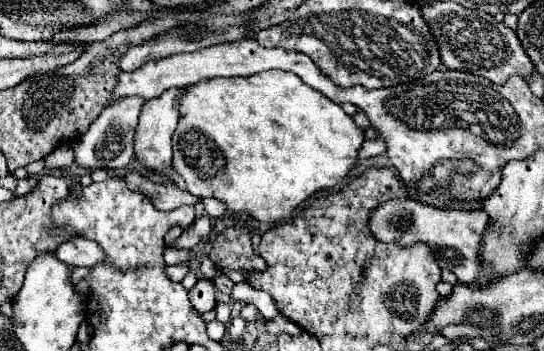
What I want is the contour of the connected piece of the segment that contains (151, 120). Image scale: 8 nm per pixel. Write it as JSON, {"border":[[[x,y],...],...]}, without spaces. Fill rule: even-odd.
{"border":[[[174,88],[174,90],[166,90],[162,96],[154,98],[154,100],[148,100],[144,106],[142,106],[142,112],[140,112],[140,120],[138,120],[138,126],[136,126],[136,134],[134,134],[134,156],[136,160],[148,170],[148,172],[156,172],[156,174],[162,174],[166,176],[168,180],[176,182],[180,188],[184,188],[184,182],[182,178],[176,174],[174,166],[172,166],[172,134],[176,130],[176,122],[178,122],[178,94],[180,88]]]}

